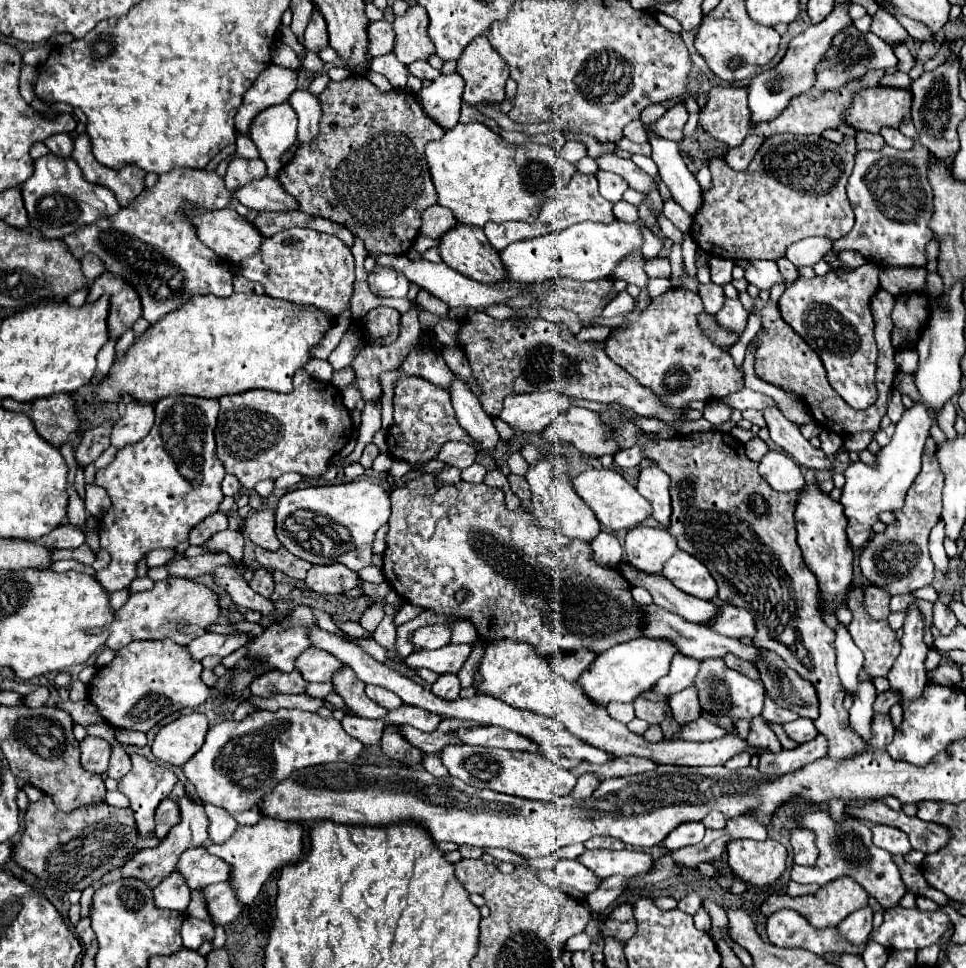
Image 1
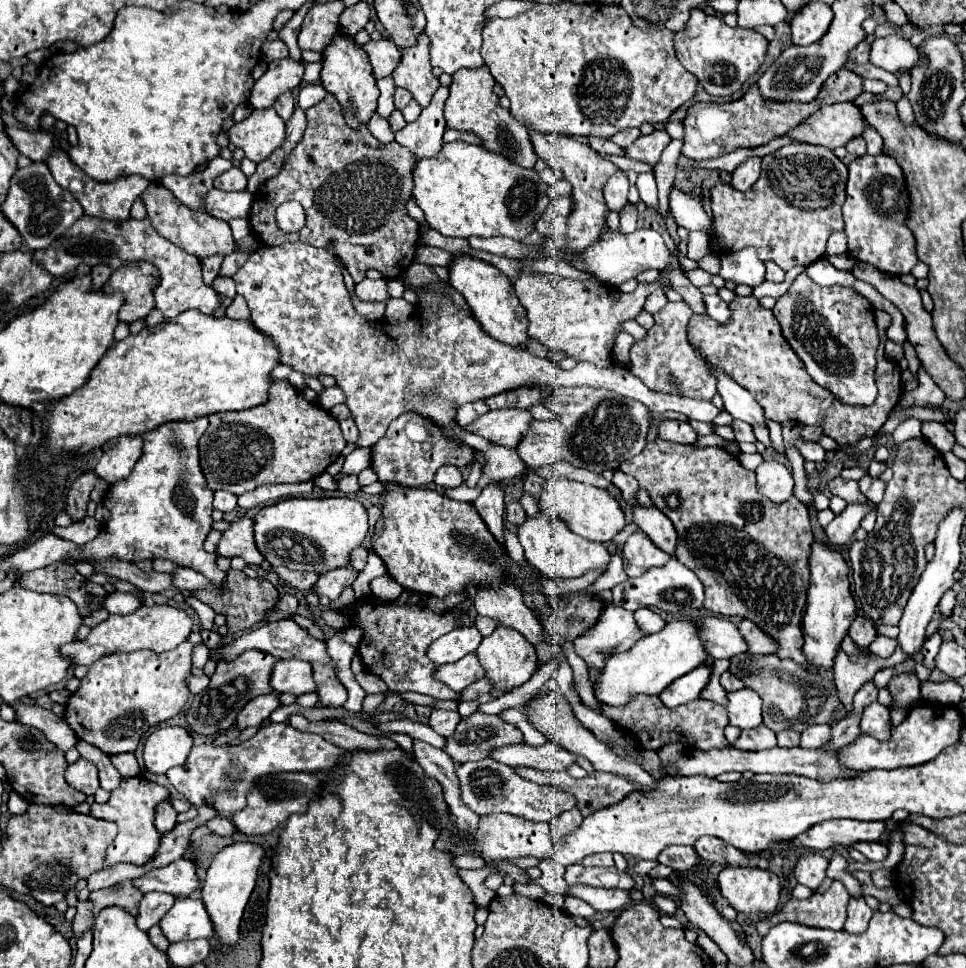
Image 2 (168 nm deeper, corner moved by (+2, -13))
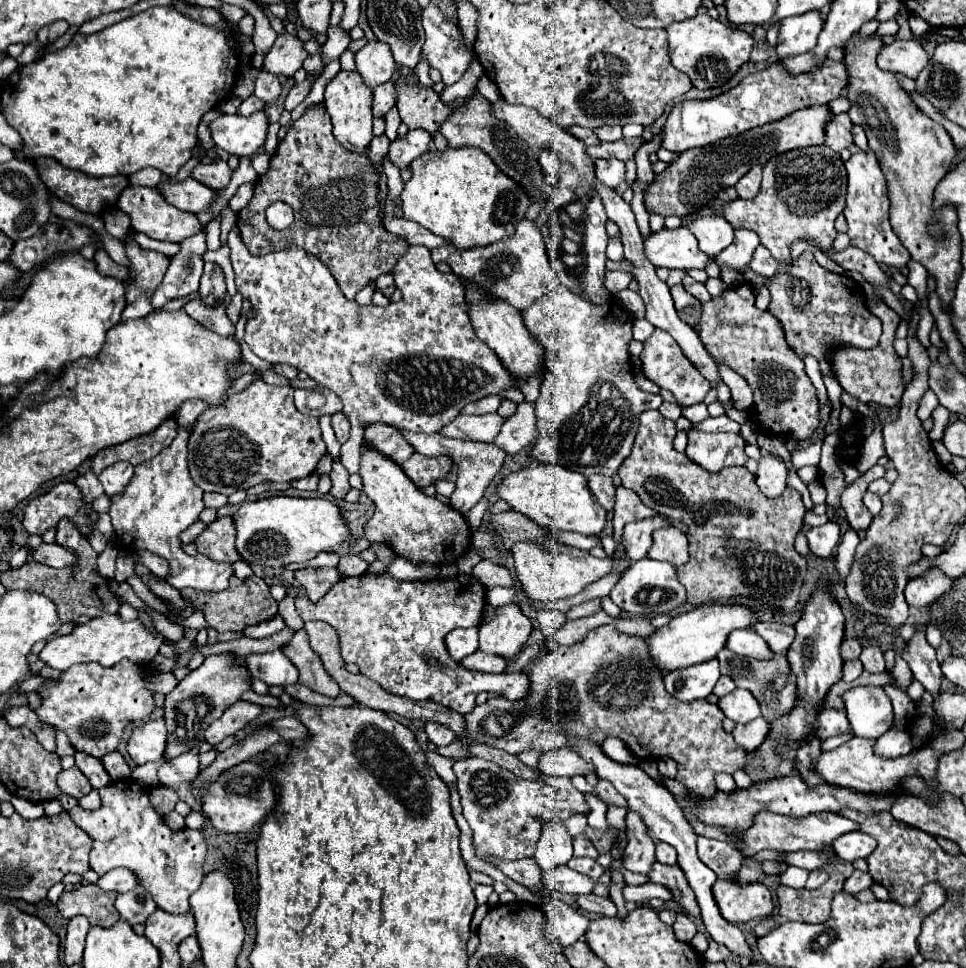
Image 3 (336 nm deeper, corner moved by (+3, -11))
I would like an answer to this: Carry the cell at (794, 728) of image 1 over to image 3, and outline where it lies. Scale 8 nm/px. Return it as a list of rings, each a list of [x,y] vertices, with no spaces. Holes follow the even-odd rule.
[[[826,710],[826,714],[818,714],[818,720],[814,724],[814,736],[818,736],[820,740],[826,740],[830,736],[842,734],[842,732],[850,732],[850,724],[844,712],[838,710]]]

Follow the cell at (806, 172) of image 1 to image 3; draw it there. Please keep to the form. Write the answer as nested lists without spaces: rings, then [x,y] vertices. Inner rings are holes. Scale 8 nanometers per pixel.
[[[828,146],[798,148],[770,158],[764,164],[760,192],[752,200],[736,198],[724,204],[722,216],[732,224],[732,228],[754,230],[760,236],[762,246],[766,246],[782,266],[792,260],[790,246],[798,240],[818,248],[832,246],[836,238],[834,220],[844,210],[844,194],[846,168],[840,154]]]

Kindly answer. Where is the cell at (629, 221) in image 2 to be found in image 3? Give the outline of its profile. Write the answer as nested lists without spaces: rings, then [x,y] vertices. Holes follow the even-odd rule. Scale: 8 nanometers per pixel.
[[[610,238],[610,242],[608,242],[608,258],[610,260],[622,260],[624,258],[620,238]]]

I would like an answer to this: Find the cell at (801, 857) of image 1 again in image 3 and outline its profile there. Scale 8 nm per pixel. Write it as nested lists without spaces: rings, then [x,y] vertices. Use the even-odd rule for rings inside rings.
[[[812,870],[810,876],[808,876],[808,882],[806,882],[806,888],[814,890],[814,888],[822,886],[826,880],[828,880],[828,874],[824,870]]]

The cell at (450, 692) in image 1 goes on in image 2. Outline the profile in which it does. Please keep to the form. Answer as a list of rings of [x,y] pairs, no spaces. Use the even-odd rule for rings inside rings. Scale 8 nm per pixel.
[[[433,710],[431,712],[431,718],[429,718],[429,726],[441,734],[443,738],[451,736],[455,732],[455,726],[457,722],[461,720],[459,712],[449,712],[449,710]]]

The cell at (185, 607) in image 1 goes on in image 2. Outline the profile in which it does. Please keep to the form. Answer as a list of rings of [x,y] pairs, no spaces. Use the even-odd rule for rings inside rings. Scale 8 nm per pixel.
[[[141,606],[131,614],[125,616],[109,616],[101,624],[93,626],[89,636],[85,640],[79,640],[75,644],[65,644],[61,648],[63,656],[71,656],[71,664],[75,666],[87,666],[99,660],[101,656],[113,654],[113,652],[135,652],[135,650],[151,650],[151,652],[163,652],[163,650],[173,650],[181,642],[187,640],[191,632],[191,618],[171,606]]]

